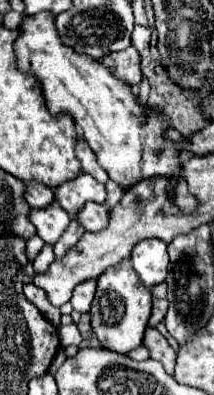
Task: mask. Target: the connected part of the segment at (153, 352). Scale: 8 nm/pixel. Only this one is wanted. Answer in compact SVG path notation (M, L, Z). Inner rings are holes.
M148 327L144 335L146 337L144 337L142 345L150 351L150 357L160 361L164 365L164 371L172 375L174 373L174 363L176 363L176 351L168 345L168 341L156 329Z

